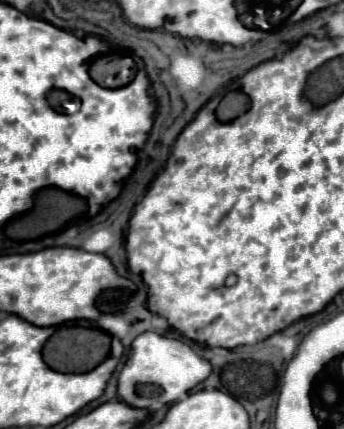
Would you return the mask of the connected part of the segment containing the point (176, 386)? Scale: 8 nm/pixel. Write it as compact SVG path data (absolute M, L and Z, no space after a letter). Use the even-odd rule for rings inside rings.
M144 332L140 334L128 352L128 360L118 376L118 398L122 402L126 402L132 408L158 408L158 406L166 406L170 402L176 402L180 398L184 398L196 384L200 384L202 380L206 380L210 376L212 368L206 360L202 360L193 348L190 348L186 342L182 340L170 340L164 336L158 336L154 332Z

